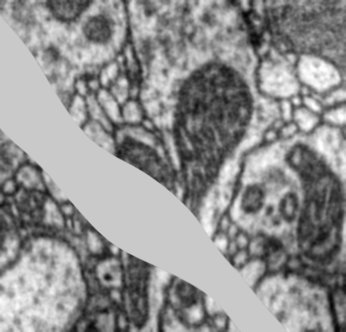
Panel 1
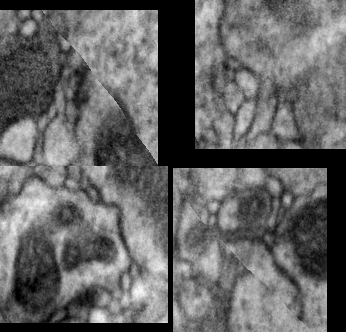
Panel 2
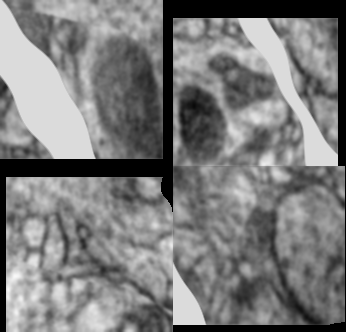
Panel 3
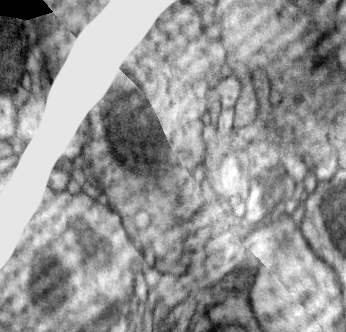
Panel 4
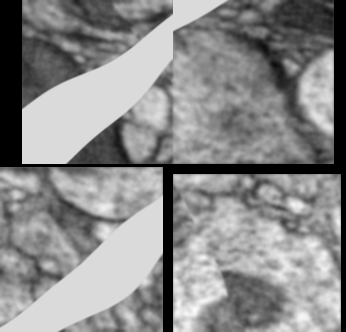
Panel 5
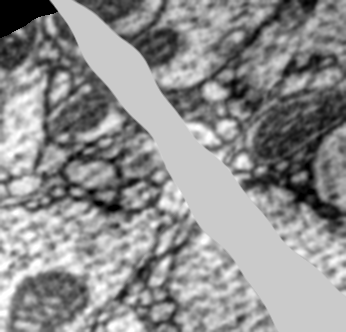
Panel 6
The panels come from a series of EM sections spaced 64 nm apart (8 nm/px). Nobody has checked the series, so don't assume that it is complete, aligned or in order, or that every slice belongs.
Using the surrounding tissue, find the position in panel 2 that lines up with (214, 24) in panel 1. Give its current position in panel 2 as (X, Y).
(94, 52)

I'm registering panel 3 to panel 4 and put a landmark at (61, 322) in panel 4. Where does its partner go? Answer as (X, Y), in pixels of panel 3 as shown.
(213, 161)

